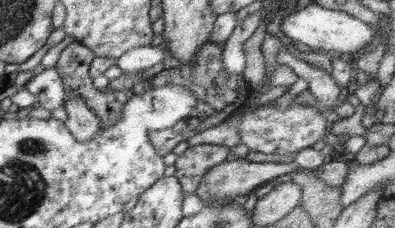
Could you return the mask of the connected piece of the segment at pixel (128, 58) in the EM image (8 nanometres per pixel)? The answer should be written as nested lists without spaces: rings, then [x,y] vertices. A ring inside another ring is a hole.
[[[160,45],[130,48],[117,59],[117,66],[127,74],[139,74],[167,60],[167,53]]]

